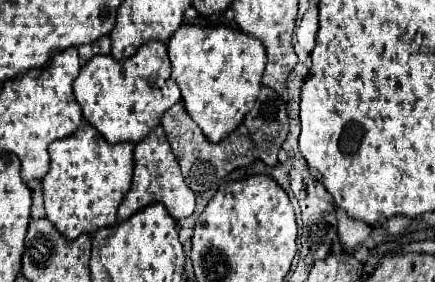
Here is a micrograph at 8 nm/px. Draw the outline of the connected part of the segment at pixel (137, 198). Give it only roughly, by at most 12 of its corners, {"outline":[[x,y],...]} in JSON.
{"outline":[[162,126],[134,146],[126,220],[162,202],[174,220],[196,208]]}

